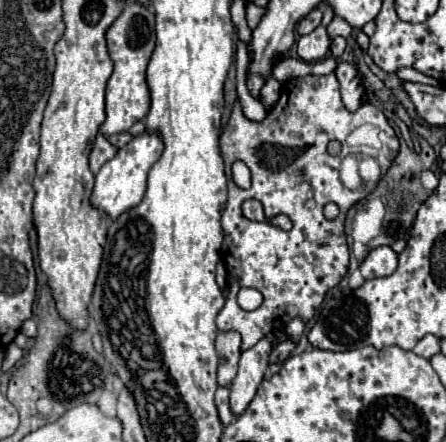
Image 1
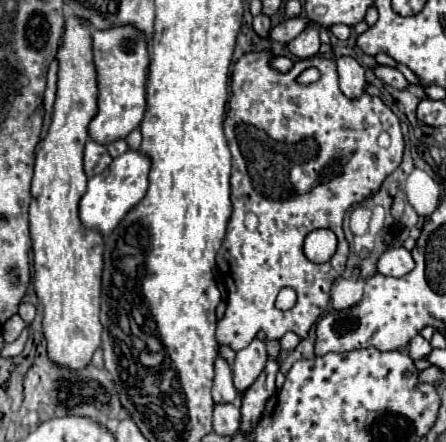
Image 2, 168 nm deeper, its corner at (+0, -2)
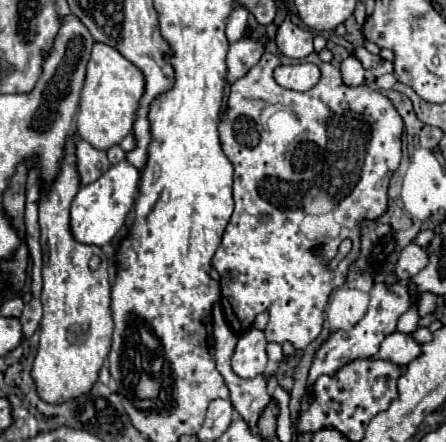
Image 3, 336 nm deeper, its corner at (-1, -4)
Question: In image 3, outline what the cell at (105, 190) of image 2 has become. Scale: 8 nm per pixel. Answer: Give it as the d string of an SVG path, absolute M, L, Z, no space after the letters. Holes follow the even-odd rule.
M127 161L113 165L97 181L79 187L71 203L73 239L83 245L95 245L95 247L103 247L105 243L111 243L117 237L117 233L123 229L129 211L133 209L137 187L139 187L139 171L131 167Z

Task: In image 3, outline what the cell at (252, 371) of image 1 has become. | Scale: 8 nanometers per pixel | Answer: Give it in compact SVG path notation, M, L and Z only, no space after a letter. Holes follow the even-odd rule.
M251 327L249 331L239 335L235 353L231 357L231 367L235 375L241 379L253 379L267 367L267 353L265 353L265 333Z

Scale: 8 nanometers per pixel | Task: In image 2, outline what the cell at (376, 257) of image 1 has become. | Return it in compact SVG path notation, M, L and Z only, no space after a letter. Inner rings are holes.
M404 247L388 249L378 259L378 273L382 273L382 275L402 277L402 275L410 273L412 269L414 269L414 259L412 259L410 251L406 251Z

